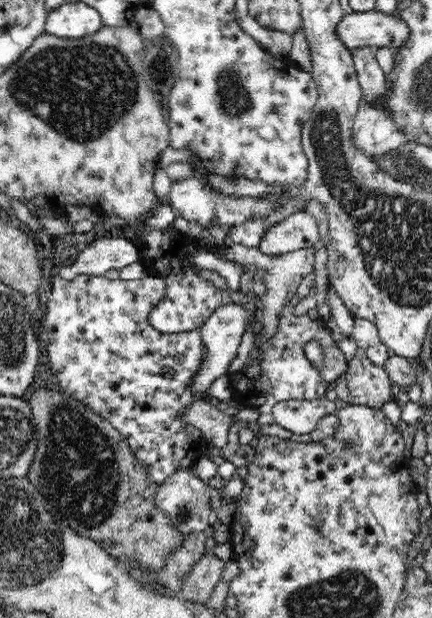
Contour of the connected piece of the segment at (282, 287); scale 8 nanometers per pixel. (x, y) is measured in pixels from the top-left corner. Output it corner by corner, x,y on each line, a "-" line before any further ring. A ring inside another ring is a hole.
233,242
224,247
224,258
242,265
246,269
246,277
251,275
260,276
262,282
266,285
267,290
261,297
265,307
265,322
269,334
274,332
275,324
278,324
277,318
280,315
288,314
286,308
289,303
288,300
296,294
296,288
298,288
302,279
307,274
314,272
315,252
314,247
310,246
278,257
270,257
269,255
264,255
256,247
248,248

